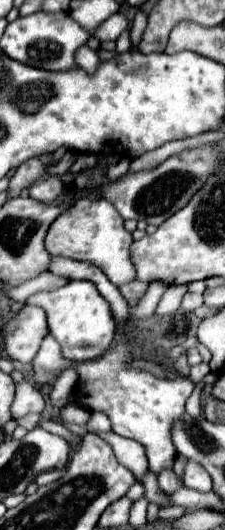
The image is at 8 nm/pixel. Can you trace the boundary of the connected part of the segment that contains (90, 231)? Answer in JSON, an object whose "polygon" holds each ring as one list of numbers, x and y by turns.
{"polygon":[[80,198,72,208,62,212,50,226,46,234,46,250,52,256,62,256,70,260,88,260,104,270,108,280,116,286,132,282,136,278,134,264,130,262,132,234,124,230,124,218,114,210,108,200]]}

